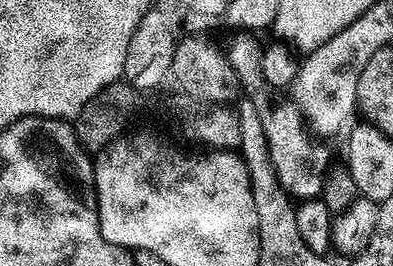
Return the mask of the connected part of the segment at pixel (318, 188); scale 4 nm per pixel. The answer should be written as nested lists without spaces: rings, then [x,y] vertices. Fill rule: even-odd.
[[[230,55],[230,63],[239,78],[239,84],[245,96],[252,101],[258,110],[264,135],[268,137],[268,153],[272,157],[274,173],[286,194],[298,201],[319,198],[327,182],[326,170],[330,167],[330,151],[313,135],[315,132],[305,125],[304,116],[297,104],[278,104],[272,109],[271,88],[263,79],[262,59],[238,59]]]

